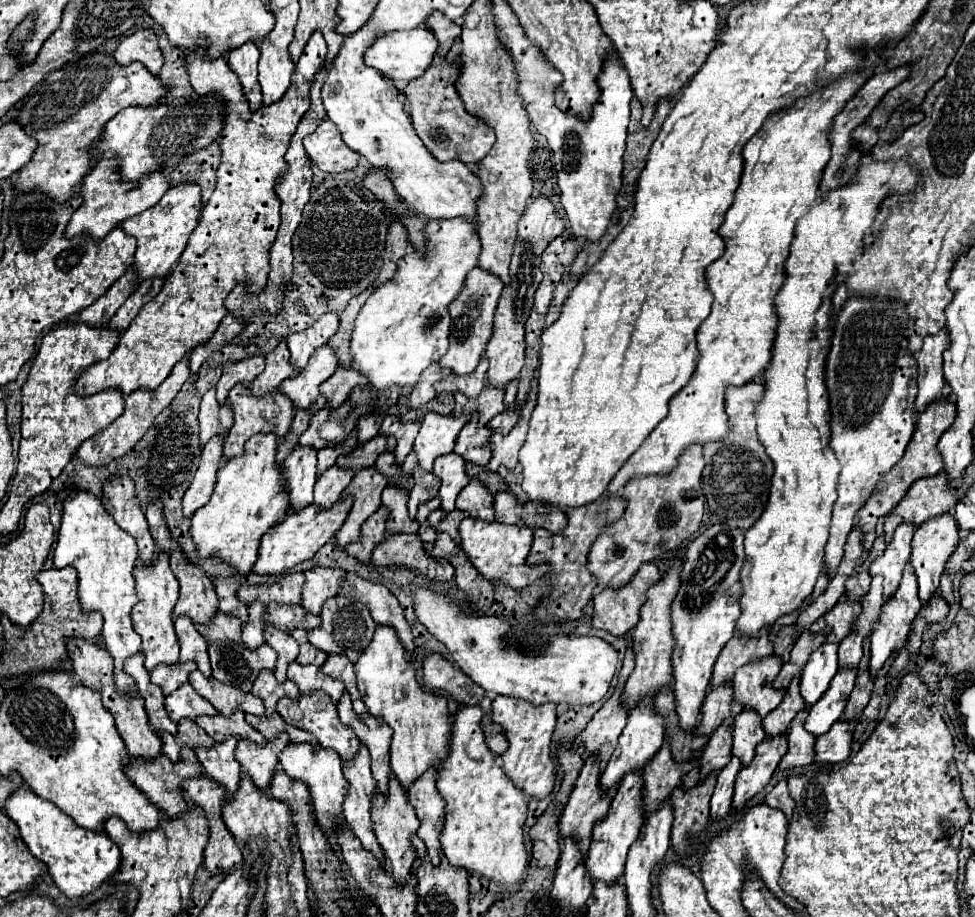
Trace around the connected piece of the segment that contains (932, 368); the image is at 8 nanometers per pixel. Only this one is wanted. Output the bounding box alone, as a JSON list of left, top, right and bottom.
[916,329,950,413]

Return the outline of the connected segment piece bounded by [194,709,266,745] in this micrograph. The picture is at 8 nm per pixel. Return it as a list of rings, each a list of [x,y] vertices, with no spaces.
[[[236,709],[234,713],[230,715],[222,715],[222,713],[216,713],[214,717],[210,715],[200,715],[194,719],[214,741],[222,741],[226,737],[246,737],[258,745],[266,743],[266,739],[252,727],[244,721],[244,713],[240,709]]]

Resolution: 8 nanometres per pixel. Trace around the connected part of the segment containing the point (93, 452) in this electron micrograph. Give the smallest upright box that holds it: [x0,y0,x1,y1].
[78,357,190,465]

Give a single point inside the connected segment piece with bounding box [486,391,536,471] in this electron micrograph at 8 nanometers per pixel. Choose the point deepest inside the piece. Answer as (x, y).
(506, 447)

